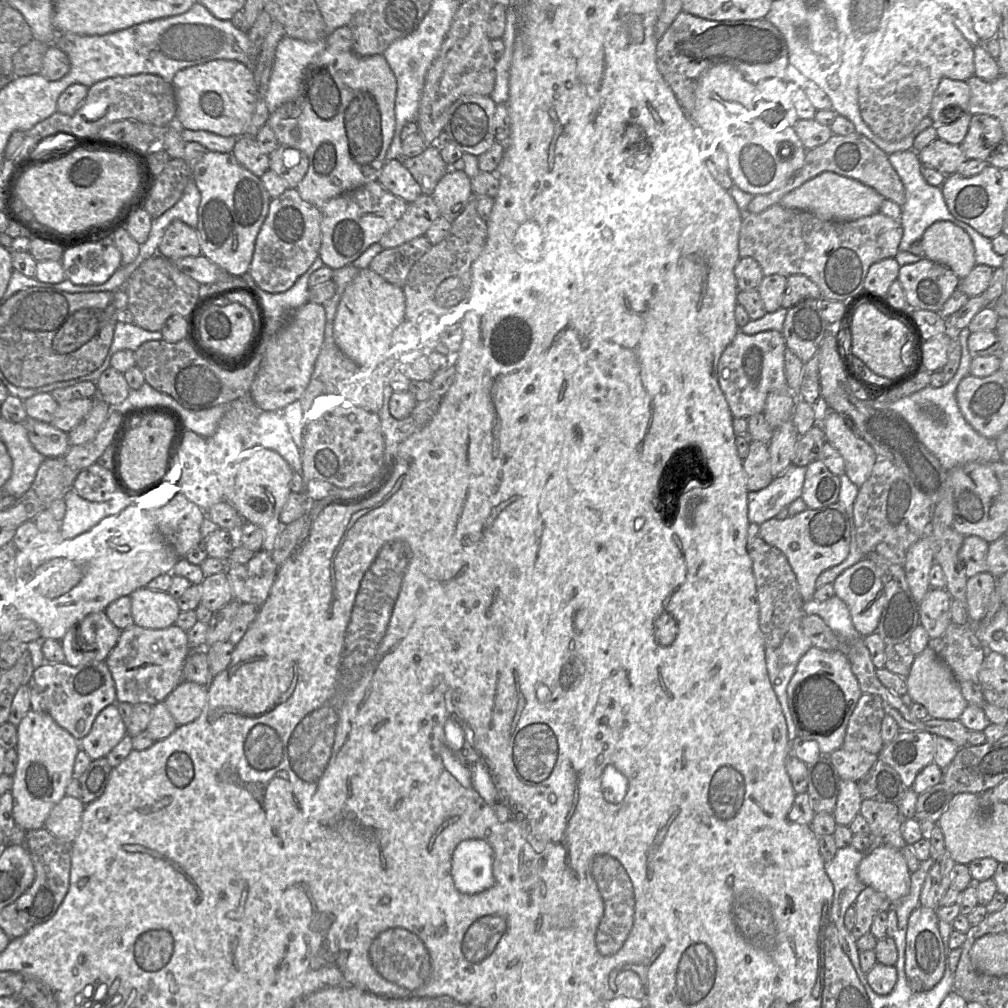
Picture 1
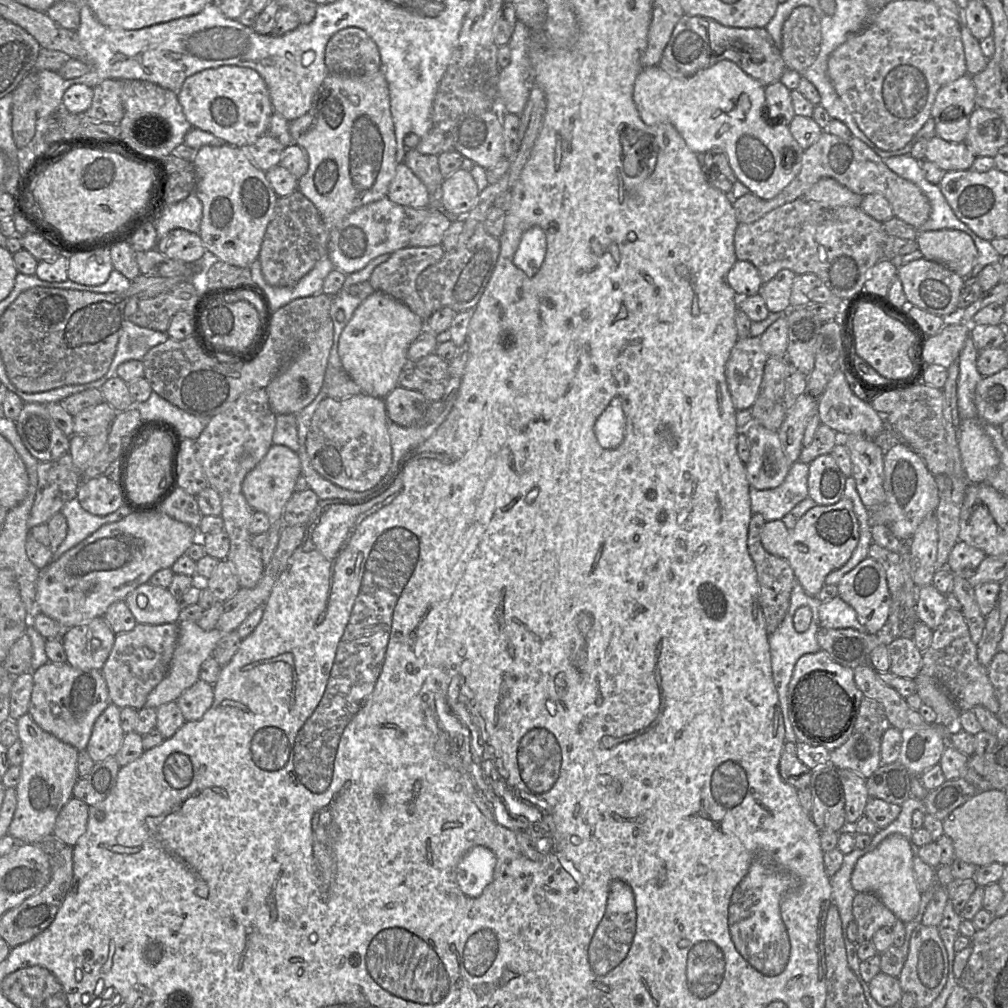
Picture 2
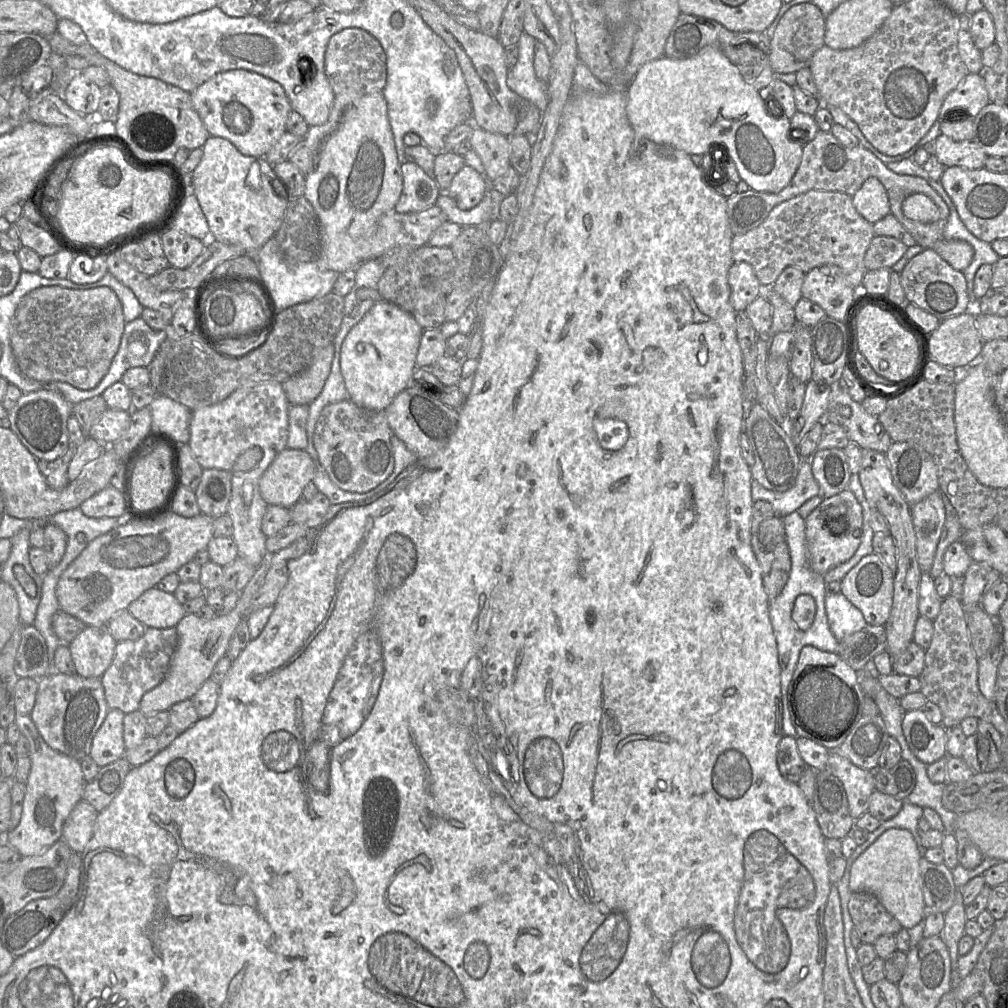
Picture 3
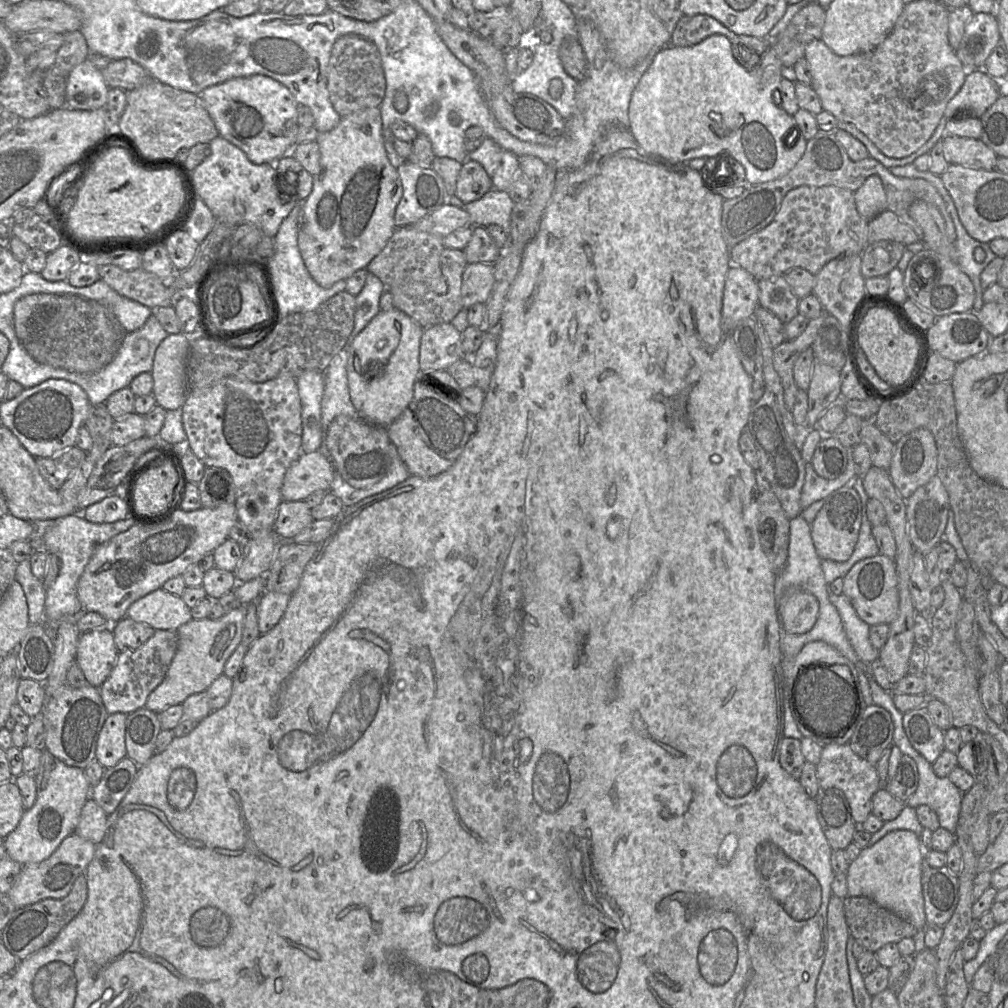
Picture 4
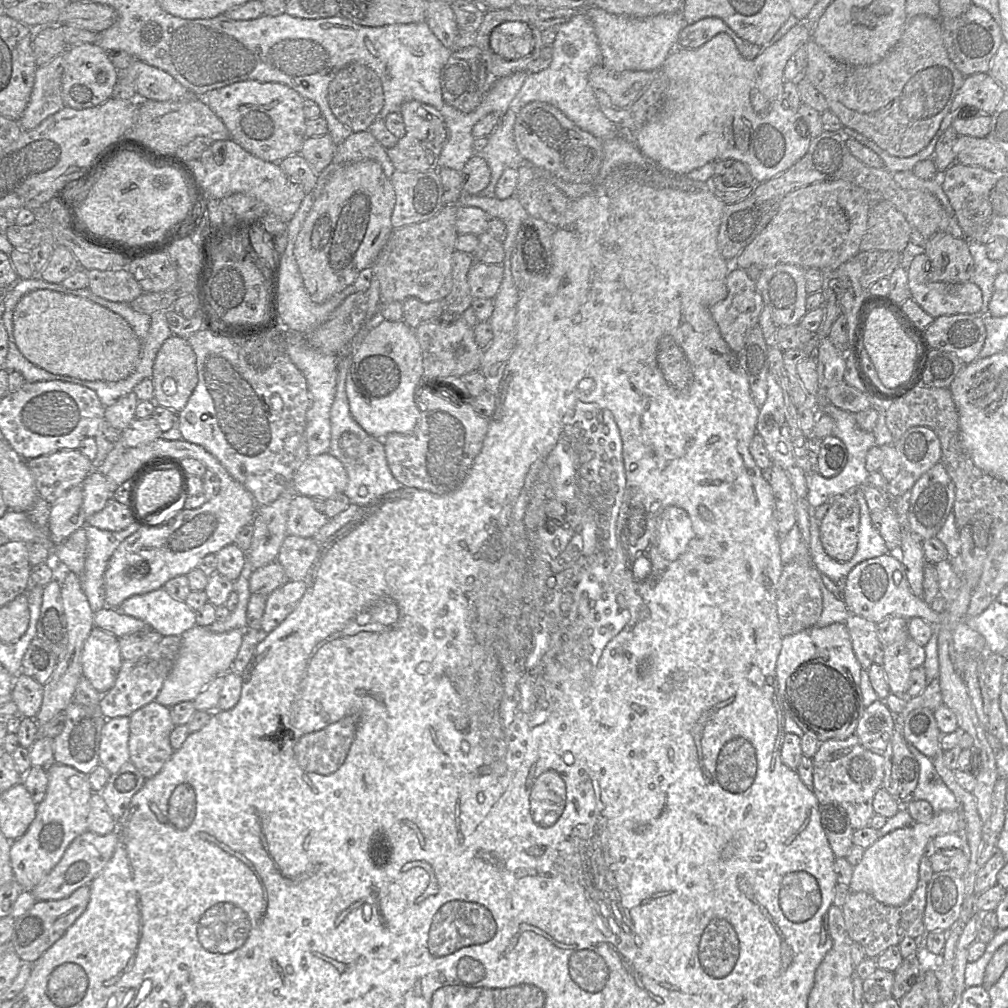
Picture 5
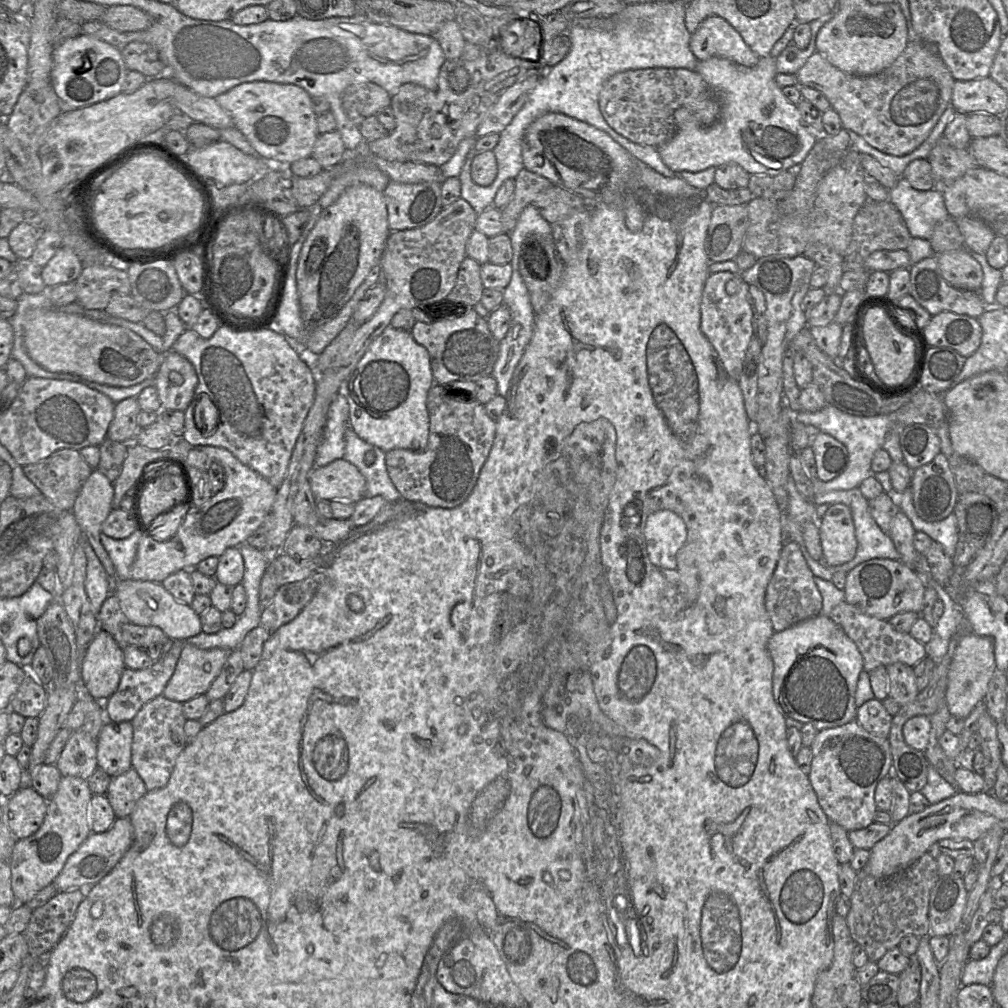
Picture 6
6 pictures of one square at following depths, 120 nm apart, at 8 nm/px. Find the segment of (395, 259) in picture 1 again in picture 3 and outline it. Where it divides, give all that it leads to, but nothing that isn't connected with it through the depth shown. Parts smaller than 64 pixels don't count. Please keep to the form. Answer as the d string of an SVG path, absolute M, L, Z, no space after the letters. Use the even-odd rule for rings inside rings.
M419 246L403 263L385 269L377 290L383 300L409 312L423 329L440 328L445 322L446 299L453 291L452 272L457 263L450 247Z

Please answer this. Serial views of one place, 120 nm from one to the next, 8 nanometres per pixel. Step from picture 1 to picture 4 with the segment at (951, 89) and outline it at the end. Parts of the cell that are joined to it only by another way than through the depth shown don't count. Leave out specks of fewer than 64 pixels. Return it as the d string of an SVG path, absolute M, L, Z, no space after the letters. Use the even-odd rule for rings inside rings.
M983 69L967 72L965 81L957 94L948 102L944 116L950 119L950 109L956 109L958 116L971 114L980 118L1004 92L1004 86L989 76Z

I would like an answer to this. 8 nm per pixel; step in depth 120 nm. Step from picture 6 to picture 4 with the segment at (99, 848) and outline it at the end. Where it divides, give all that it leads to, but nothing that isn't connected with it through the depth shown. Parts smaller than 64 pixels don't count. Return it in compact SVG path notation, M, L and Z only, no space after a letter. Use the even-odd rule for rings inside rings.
M76 833L70 834L47 859L22 866L20 874L7 893L8 897L17 908L46 898L64 898L70 893L75 880L85 874L95 850L96 845L91 841Z

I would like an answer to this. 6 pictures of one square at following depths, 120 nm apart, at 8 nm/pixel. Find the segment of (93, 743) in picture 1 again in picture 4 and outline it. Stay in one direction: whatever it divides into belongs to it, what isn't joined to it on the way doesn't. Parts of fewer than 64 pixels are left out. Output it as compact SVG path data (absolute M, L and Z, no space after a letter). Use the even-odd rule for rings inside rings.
M126 713L109 714L100 730L96 759L105 768L115 766L127 756L125 744Z

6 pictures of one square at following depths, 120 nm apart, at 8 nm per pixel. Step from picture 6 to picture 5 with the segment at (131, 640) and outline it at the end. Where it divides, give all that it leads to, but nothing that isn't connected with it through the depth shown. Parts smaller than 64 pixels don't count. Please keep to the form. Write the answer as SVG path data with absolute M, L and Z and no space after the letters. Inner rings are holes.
M104 607L95 612L93 622L95 627L108 631L118 638L152 630L146 622L110 607Z

